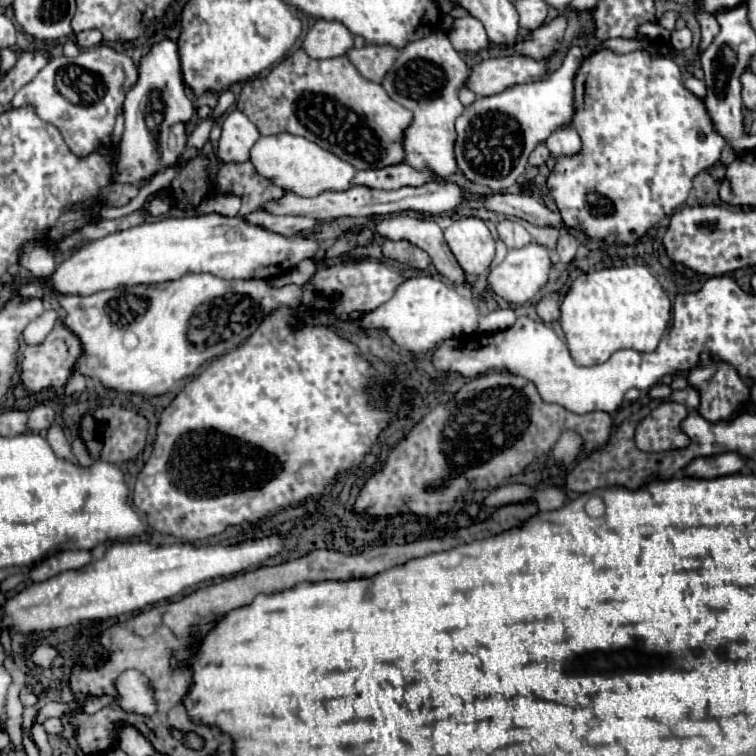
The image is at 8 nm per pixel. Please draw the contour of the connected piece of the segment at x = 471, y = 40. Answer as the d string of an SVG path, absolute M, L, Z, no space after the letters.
M471 15L455 19L447 37L453 43L455 51L481 51L489 47L483 23Z

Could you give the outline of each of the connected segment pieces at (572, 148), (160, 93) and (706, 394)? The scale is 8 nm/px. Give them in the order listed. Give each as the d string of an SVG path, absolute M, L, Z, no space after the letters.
M565 125L557 131L553 131L549 135L549 139L545 141L545 145L549 147L553 157L561 157L561 155L575 155L581 149L581 139L577 135L577 131L571 125Z
M161 39L153 43L149 53L141 57L137 69L139 81L127 91L123 103L125 131L117 151L117 181L143 185L155 173L173 165L185 151L185 123L191 119L195 109L185 95L177 43L173 39Z
M707 353L701 355L699 363L689 371L687 377L689 377L689 385L693 385L701 391L701 415L705 415L705 419L709 419L709 421L731 419L735 415L735 411L739 409L739 405L749 397L749 387L747 387L747 383L741 381L735 367L729 365L727 361L715 361Z

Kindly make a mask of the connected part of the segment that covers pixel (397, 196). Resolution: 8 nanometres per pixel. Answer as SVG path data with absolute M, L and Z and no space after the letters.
M449 181L447 185L439 183L427 183L425 187L401 187L397 191L379 191L363 185L353 185L349 191L343 193L333 193L333 191L323 191L317 197L299 197L295 193L285 193L281 199L273 199L263 203L263 211L275 213L275 215L313 215L313 219L339 219L339 217L365 217L365 215L391 215L391 213L401 213L401 211L419 211L419 213L445 213L455 209L463 199L461 199L463 187L457 183Z

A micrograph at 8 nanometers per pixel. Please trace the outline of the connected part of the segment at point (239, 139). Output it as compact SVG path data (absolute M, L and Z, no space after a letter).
M233 109L223 121L217 157L223 163L249 161L249 151L257 139L259 139L259 131L255 123L251 123L251 119L243 111Z

